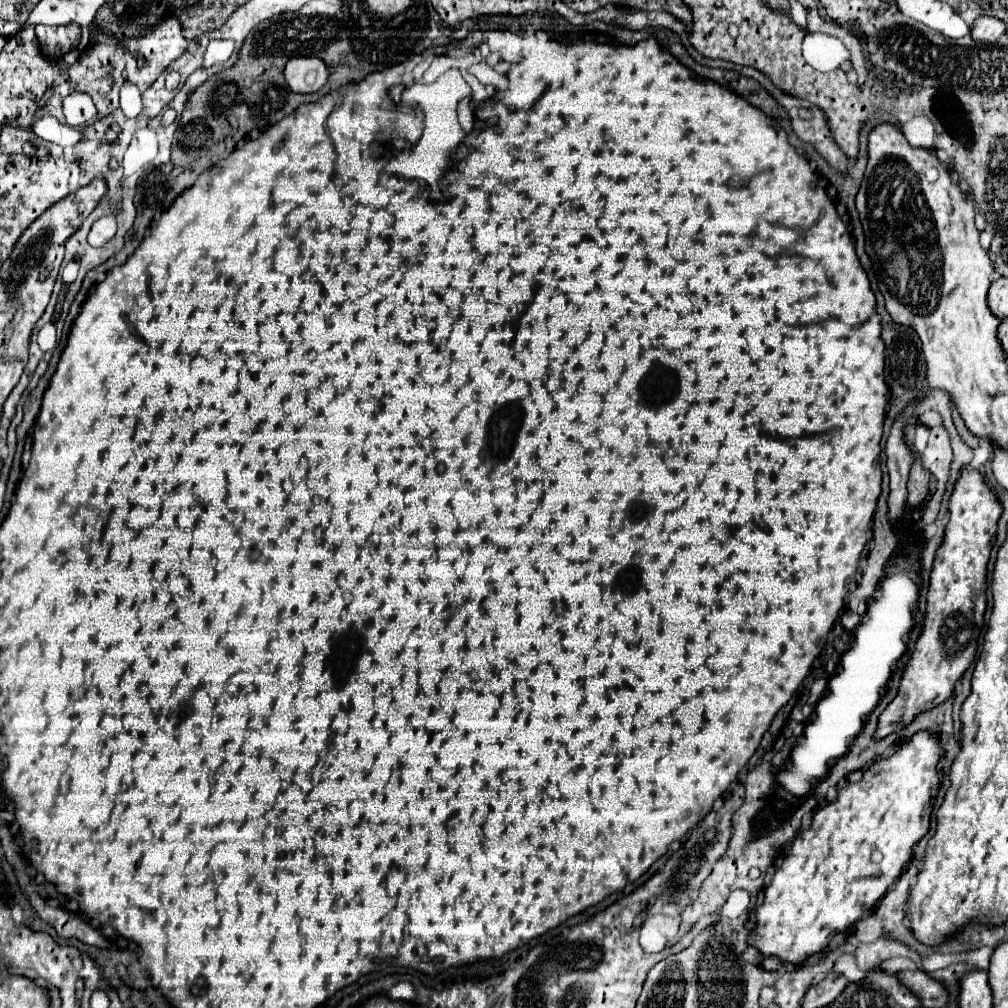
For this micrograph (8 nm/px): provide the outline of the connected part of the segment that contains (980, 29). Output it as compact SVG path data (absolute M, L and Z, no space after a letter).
M982 15L974 21L970 35L972 35L974 43L994 43L1004 31L1006 31L1006 25L1000 19Z

